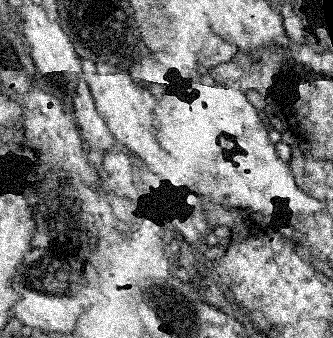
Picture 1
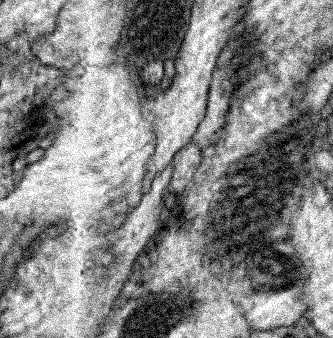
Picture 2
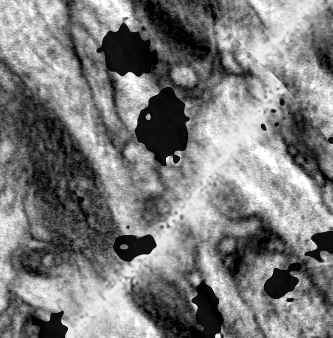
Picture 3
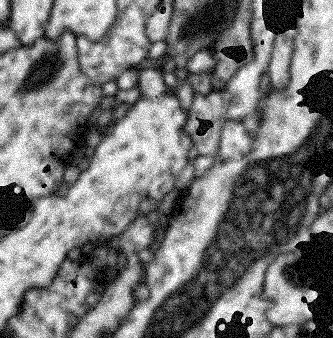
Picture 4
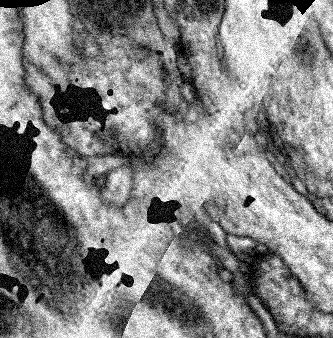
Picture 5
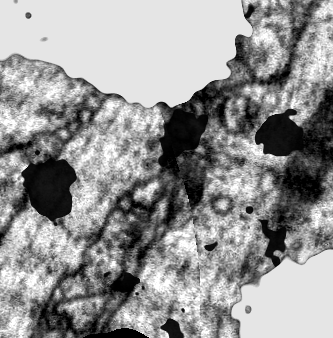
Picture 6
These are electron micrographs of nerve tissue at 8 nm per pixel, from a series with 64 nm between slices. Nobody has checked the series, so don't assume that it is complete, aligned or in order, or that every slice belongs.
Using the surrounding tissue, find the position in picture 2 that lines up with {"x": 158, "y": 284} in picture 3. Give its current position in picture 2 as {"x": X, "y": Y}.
{"x": 165, "y": 294}

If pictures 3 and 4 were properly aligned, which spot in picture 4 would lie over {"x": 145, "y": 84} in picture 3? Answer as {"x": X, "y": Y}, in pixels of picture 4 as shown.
{"x": 237, "y": 71}

